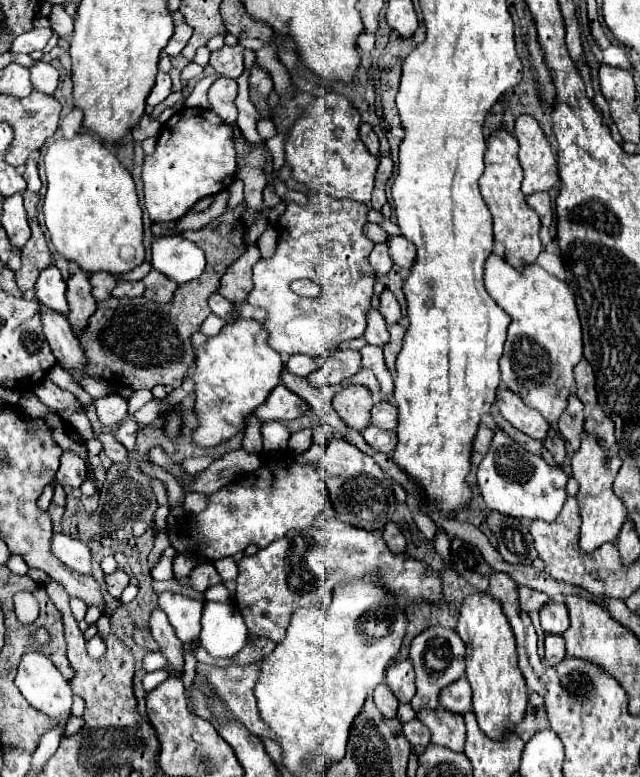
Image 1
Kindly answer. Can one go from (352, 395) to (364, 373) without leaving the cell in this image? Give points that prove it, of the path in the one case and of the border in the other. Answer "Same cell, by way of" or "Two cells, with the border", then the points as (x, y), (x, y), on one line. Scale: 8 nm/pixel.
Two cells, with the border (341, 387), (347, 387), (353, 384), (362, 384), (363, 386), (365, 386), (365, 388), (368, 388), (372, 392), (372, 395), (376, 398)

